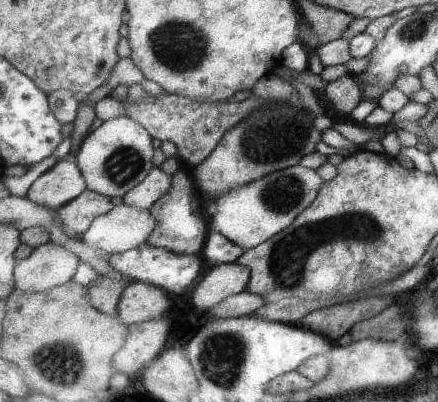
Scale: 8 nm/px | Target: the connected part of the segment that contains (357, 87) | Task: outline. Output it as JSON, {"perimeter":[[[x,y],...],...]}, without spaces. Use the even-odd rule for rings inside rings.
{"perimeter":[[[349,72],[341,79],[332,81],[325,91],[326,96],[336,106],[337,112],[343,114],[348,122],[354,122],[351,115],[362,103],[362,87],[353,73]]]}

